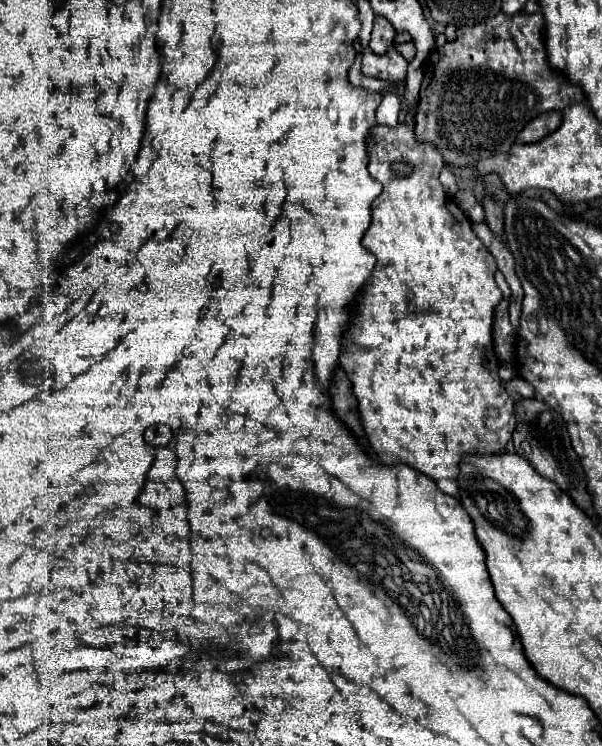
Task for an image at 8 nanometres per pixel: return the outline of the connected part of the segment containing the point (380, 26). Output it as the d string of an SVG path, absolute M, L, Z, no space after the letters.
M376 16L374 18L374 30L372 30L372 40L370 40L370 50L374 54L382 54L386 52L392 42L394 42L394 28L390 28L390 22L384 16Z

